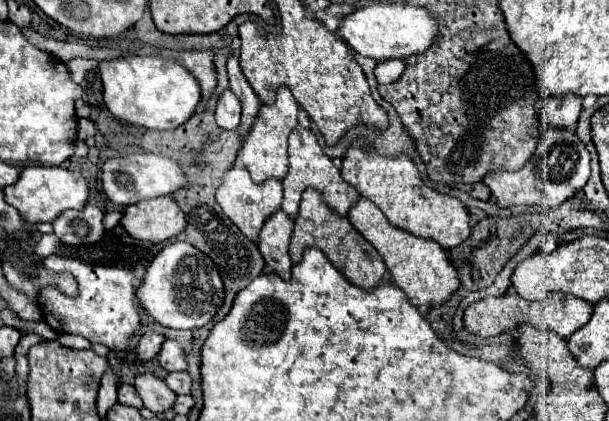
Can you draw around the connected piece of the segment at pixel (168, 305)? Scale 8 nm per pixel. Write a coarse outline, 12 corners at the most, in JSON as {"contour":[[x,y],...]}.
{"contour":[[186,241],[148,265],[138,299],[156,323],[198,329],[222,307],[216,263]]}

